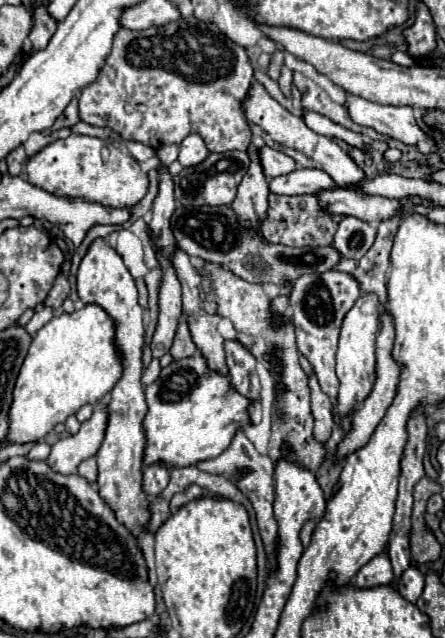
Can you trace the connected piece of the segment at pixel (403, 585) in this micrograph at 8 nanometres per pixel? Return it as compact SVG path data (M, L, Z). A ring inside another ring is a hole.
M410 565L400 575L400 579L394 583L396 583L396 587L404 599L408 599L410 603L416 603L418 597L422 595L422 589L424 589L424 573L416 565Z

